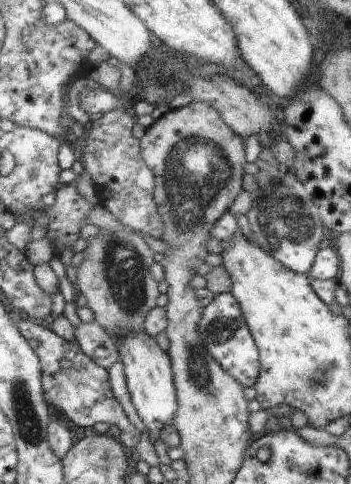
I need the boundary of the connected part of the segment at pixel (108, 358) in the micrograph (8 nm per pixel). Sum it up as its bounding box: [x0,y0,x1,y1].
[75,320,121,369]

